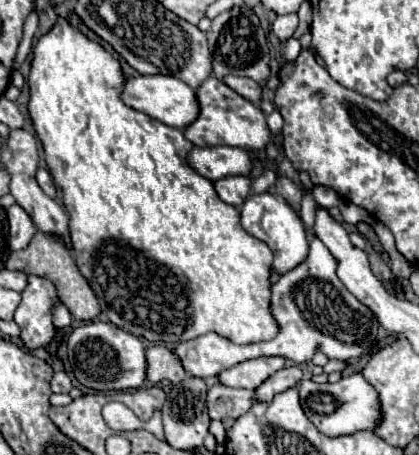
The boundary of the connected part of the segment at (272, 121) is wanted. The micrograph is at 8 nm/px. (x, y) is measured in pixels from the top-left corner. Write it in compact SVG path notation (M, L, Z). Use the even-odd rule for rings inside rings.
M273 110L273 112L267 116L267 126L269 126L269 130L271 130L273 136L279 136L279 134L281 134L283 118L281 118L281 114L279 114L277 110Z

